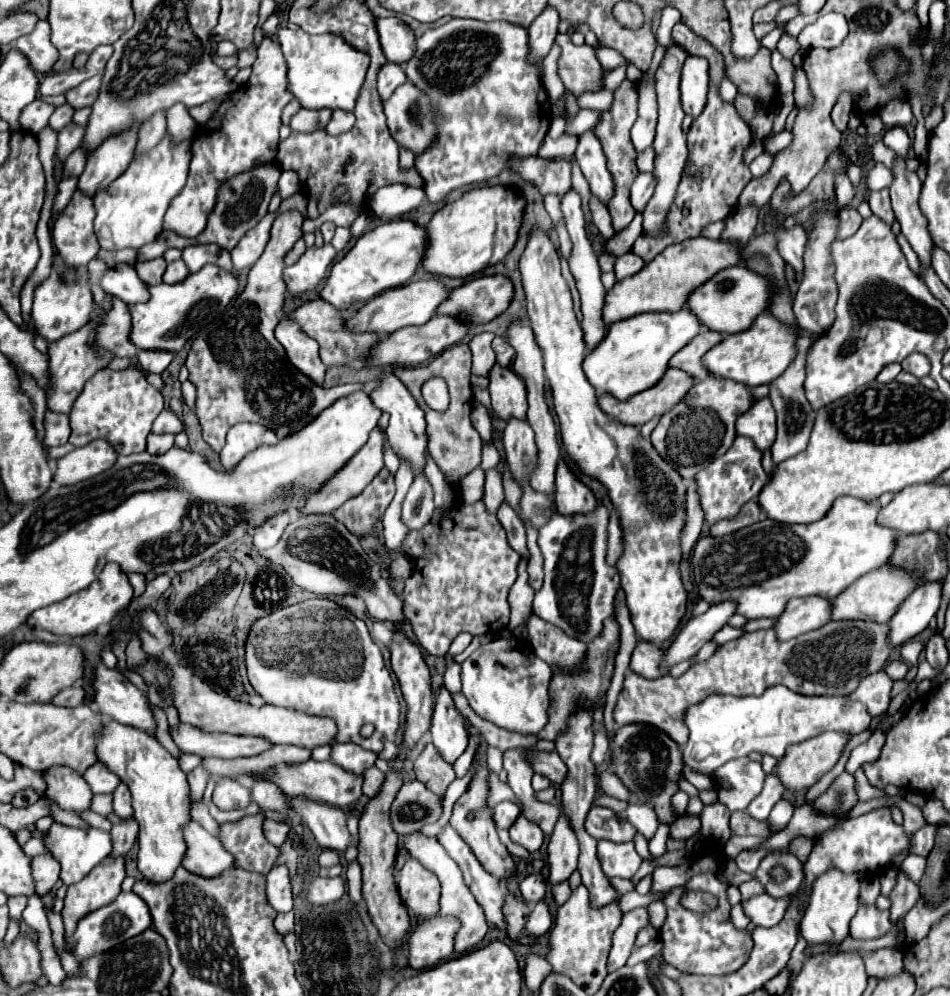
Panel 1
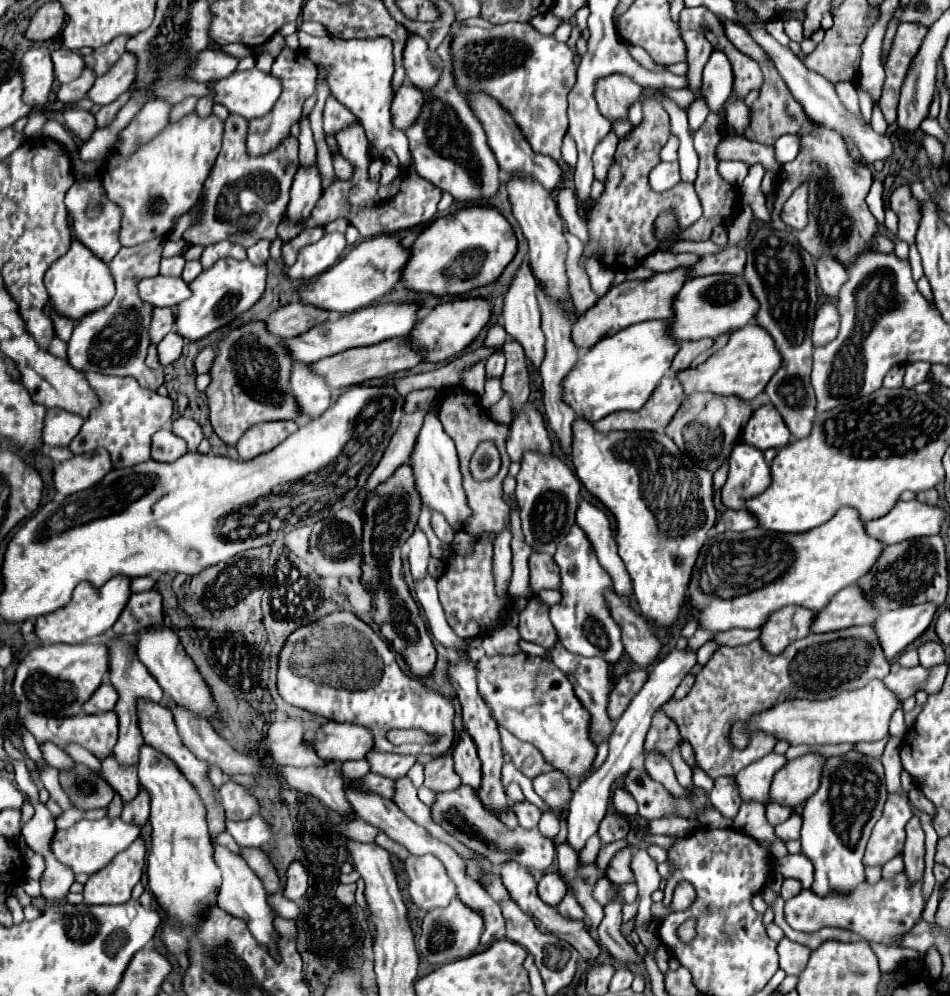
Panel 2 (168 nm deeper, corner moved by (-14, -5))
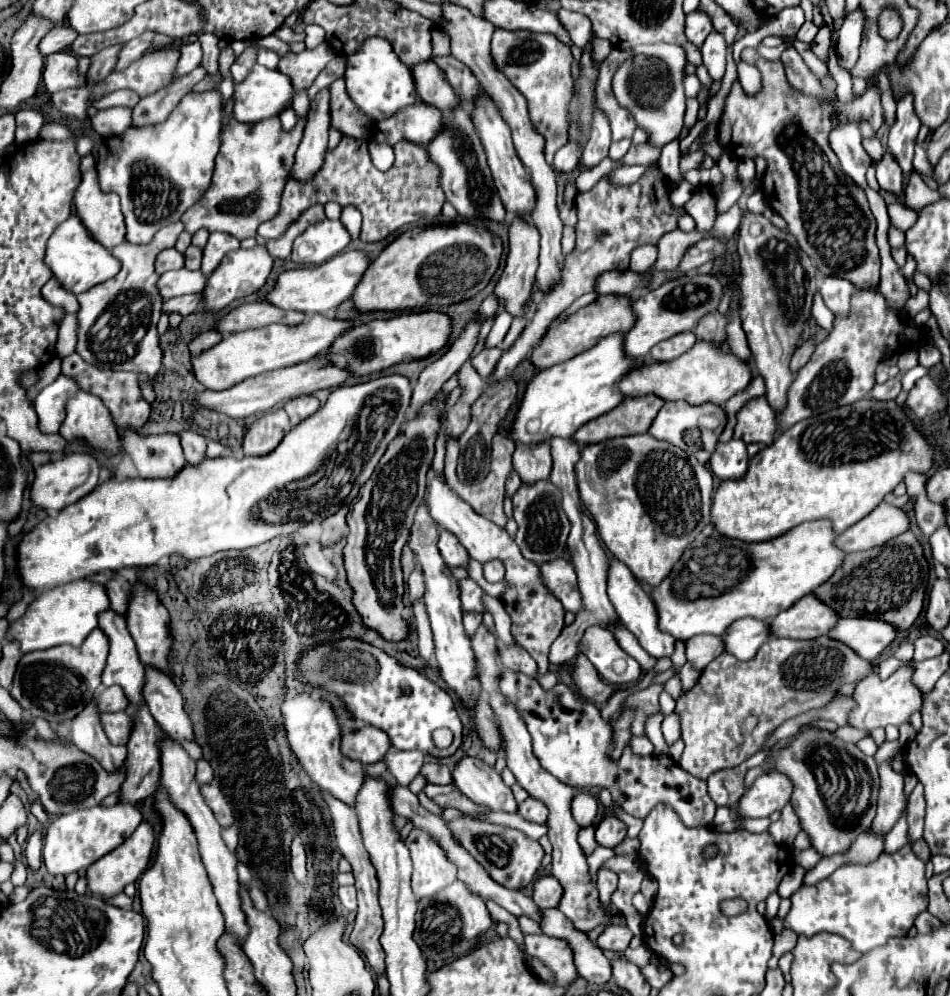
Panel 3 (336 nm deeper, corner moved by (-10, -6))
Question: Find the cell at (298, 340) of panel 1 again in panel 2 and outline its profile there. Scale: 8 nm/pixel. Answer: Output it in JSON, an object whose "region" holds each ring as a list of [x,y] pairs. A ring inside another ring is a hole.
{"region":[[[293,362],[287,394],[295,394],[295,402],[299,402],[299,414],[307,418],[321,416],[331,404],[329,386],[303,362]]]}

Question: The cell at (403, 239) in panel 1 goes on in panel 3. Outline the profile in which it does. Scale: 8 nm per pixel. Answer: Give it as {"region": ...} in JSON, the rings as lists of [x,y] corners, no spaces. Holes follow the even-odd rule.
{"region":[[[349,249],[327,263],[319,267],[301,267],[301,269],[291,269],[279,275],[277,285],[273,291],[267,295],[267,301],[273,303],[275,307],[281,309],[295,309],[303,313],[319,313],[319,315],[331,315],[339,309],[339,305],[355,293],[359,279],[365,275],[367,267],[371,265],[371,257],[367,251],[361,249]]]}

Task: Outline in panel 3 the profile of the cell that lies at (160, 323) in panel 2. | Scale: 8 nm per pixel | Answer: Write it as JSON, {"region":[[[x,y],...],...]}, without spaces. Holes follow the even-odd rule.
{"region":[[[201,293],[199,295],[183,295],[183,297],[175,297],[163,303],[163,313],[171,315],[171,313],[179,313],[181,317],[191,315],[193,311],[197,311],[201,303]]]}

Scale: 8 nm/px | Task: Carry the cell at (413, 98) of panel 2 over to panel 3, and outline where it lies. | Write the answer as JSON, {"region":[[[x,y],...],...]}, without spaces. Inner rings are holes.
{"region":[[[417,99],[415,103],[403,107],[403,111],[397,111],[389,119],[383,119],[377,123],[377,143],[395,145],[403,139],[427,145],[441,123],[441,111],[431,107],[429,103],[421,103]]]}

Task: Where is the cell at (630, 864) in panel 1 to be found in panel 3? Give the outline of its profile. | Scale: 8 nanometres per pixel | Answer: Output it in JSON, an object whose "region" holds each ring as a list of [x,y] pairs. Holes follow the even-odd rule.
{"region":[[[601,869],[597,875],[597,889],[599,889],[599,899],[603,903],[609,903],[611,893],[617,887],[617,873],[609,871],[609,869]]]}

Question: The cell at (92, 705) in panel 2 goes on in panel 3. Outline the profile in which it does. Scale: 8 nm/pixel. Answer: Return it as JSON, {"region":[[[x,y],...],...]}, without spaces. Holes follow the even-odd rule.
{"region":[[[103,687],[95,695],[95,705],[101,713],[105,713],[105,711],[125,711],[127,709],[127,697],[123,695],[121,687]]]}

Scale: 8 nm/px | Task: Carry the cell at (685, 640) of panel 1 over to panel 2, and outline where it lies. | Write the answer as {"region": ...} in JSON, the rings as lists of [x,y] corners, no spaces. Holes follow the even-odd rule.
{"region":[[[673,650],[665,660],[661,660],[649,674],[647,682],[643,684],[643,688],[639,690],[639,694],[633,698],[633,702],[627,706],[627,710],[623,712],[623,716],[615,722],[613,732],[609,736],[609,754],[605,758],[605,762],[591,774],[587,776],[579,788],[573,792],[573,798],[569,802],[569,814],[567,814],[567,844],[575,850],[581,850],[587,842],[589,836],[597,834],[599,830],[599,822],[603,820],[605,812],[607,812],[607,804],[611,798],[611,786],[623,776],[627,774],[627,770],[631,768],[645,769],[645,758],[643,753],[643,742],[645,742],[645,734],[651,726],[651,718],[657,712],[659,706],[663,706],[675,692],[675,688],[679,686],[679,682],[683,680],[683,676],[695,666],[695,652],[687,652],[687,650]]]}

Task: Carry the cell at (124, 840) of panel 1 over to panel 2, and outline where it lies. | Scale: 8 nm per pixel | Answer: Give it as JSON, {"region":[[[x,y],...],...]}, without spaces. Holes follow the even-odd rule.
{"region":[[[139,786],[137,798],[123,804],[121,820],[135,822],[139,826],[143,826],[149,820],[149,794],[147,794],[147,790],[143,786]]]}

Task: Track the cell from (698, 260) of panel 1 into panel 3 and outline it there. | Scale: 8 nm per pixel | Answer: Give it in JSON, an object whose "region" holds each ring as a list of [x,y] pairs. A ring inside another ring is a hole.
{"region":[[[599,295],[593,303],[589,303],[587,307],[579,309],[577,313],[569,315],[563,323],[551,327],[541,345],[533,351],[533,365],[537,365],[539,369],[547,369],[553,367],[557,363],[563,363],[583,351],[587,351],[589,347],[593,347],[599,339],[617,333],[617,331],[629,331],[629,327],[635,325],[635,311],[631,307],[631,297],[623,297],[623,295]]]}

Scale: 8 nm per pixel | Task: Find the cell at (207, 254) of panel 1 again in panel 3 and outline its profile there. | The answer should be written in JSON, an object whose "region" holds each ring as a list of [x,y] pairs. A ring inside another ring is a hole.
{"region":[[[213,233],[203,249],[203,263],[201,263],[201,273],[209,275],[219,263],[221,259],[229,253],[229,251],[237,251],[239,249],[239,241],[227,233]]]}

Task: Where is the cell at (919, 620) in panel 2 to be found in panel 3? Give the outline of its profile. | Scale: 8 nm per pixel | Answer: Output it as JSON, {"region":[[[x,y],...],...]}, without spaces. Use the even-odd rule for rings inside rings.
{"region":[[[839,619],[839,623],[829,631],[833,639],[851,645],[867,661],[875,661],[897,633],[899,629],[893,623],[881,619]]]}

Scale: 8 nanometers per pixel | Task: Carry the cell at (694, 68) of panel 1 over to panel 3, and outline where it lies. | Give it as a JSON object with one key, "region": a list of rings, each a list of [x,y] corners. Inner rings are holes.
{"region":[[[711,33],[703,47],[701,47],[701,53],[703,53],[703,65],[707,67],[709,75],[713,81],[721,81],[723,75],[725,75],[725,53],[727,53],[727,45],[723,43],[723,35],[719,33]]]}

